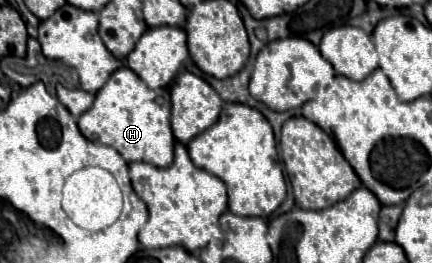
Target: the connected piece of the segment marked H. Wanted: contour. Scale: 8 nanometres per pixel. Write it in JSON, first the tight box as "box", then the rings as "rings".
{"box":[78,66,176,168],"rings":[[[120,66],[96,92],[92,108],[78,118],[78,126],[88,140],[116,148],[126,162],[138,160],[160,168],[172,164],[176,140],[170,130],[170,94],[164,88],[148,88],[128,66]]]}

